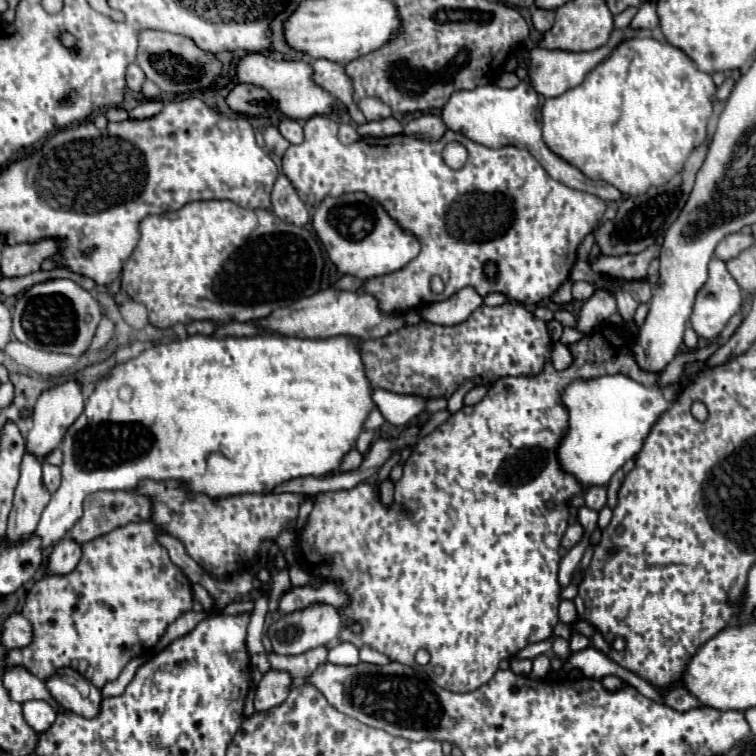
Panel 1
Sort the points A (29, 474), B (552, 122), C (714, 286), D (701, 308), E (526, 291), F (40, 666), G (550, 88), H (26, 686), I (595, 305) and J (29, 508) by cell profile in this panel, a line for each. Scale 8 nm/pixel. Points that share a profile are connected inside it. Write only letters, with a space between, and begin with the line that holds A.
A J
B
C D
E
F
G
H
I

